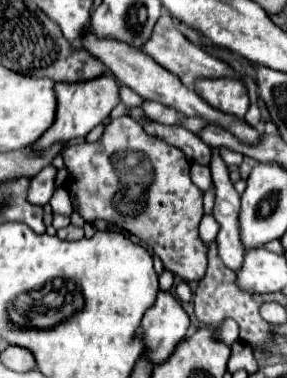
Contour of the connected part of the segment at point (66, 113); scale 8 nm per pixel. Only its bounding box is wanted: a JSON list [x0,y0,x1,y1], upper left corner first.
[32,78,120,150]

